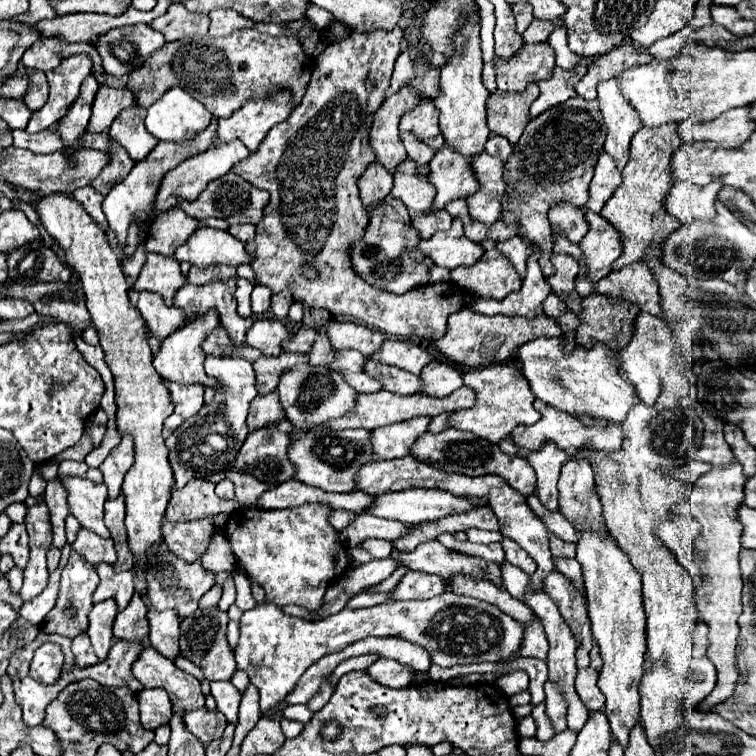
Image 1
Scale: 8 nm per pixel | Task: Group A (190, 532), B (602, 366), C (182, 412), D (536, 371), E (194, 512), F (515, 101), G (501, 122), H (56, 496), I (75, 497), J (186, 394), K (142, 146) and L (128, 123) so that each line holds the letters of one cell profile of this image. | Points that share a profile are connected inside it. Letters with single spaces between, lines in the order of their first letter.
A
B D
C J
E
F G
H
I
K L

